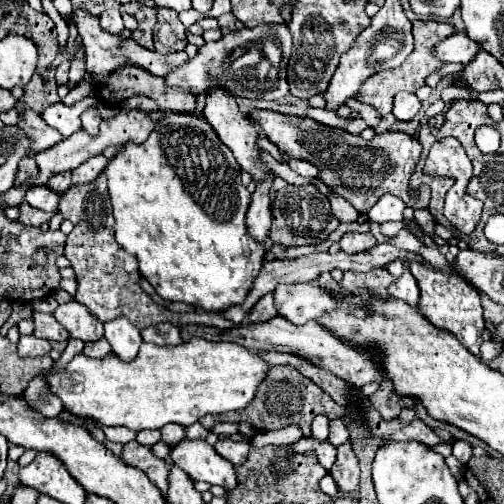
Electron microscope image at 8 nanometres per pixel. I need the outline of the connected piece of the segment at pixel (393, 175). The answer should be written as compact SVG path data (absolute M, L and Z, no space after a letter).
M252 110L250 120L266 132L268 140L276 144L288 158L298 158L312 162L320 168L320 180L328 188L346 188L346 190L332 190L346 198L358 212L366 214L382 194L394 194L404 200L406 206L424 208L430 202L430 188L420 186L418 196L410 192L410 178L416 170L416 162L420 160L422 146L418 140L404 132L384 132L376 134L370 142L360 136L354 136L346 130L332 128L320 124L312 118L300 118L292 114L282 114L274 110Z

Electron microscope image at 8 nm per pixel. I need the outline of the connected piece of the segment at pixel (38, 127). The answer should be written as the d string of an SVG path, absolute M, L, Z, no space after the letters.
M26 110L20 114L18 126L32 138L32 152L42 152L62 140L58 132L52 132L52 128L42 120L42 116L34 110Z

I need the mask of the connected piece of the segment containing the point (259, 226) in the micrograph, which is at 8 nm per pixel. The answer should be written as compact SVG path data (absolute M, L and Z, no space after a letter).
M270 176L262 184L256 186L256 192L252 194L250 208L246 212L248 234L250 234L250 238L254 238L256 242L262 242L262 244L268 242L270 222L272 222L272 214L270 214L270 186L272 186Z

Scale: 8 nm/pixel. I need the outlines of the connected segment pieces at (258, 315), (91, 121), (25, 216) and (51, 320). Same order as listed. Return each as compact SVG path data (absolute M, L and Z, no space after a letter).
M266 294L266 296L262 296L262 298L256 302L256 306L248 312L248 320L250 320L250 322L266 322L266 320L272 320L276 314L278 314L278 310L274 308L272 294Z
M90 108L90 110L86 110L84 114L82 114L82 128L88 132L88 134L98 134L98 130L100 130L100 122L102 122L102 116L94 110L94 108Z
M22 202L20 206L20 222L22 224L28 224L28 226L42 226L44 222L48 222L54 214L50 214L50 212L42 212L42 210L34 210L34 208L30 208L30 206L26 206L26 202Z
M34 312L34 336L46 338L50 342L64 342L70 338L70 334L66 334L66 328L62 328L62 324L52 314L40 312Z

